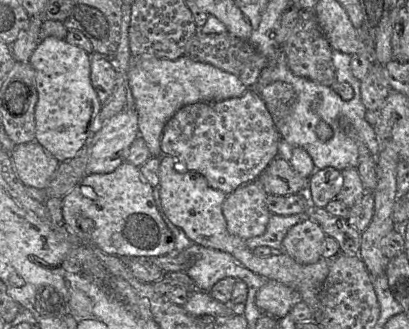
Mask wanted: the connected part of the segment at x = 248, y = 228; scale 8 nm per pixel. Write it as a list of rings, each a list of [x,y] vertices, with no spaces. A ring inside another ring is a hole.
[[[257,179],[238,187],[227,195],[222,204],[222,212],[228,232],[243,240],[262,235],[266,231],[271,215],[266,204],[267,196],[268,194]]]

